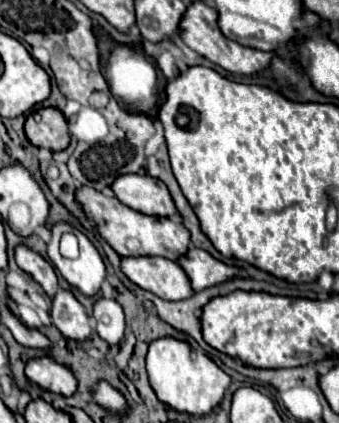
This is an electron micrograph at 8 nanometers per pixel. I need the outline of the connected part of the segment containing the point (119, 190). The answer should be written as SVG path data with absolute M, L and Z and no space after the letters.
M123 174L111 186L113 194L129 208L149 216L177 214L167 186L149 174Z

